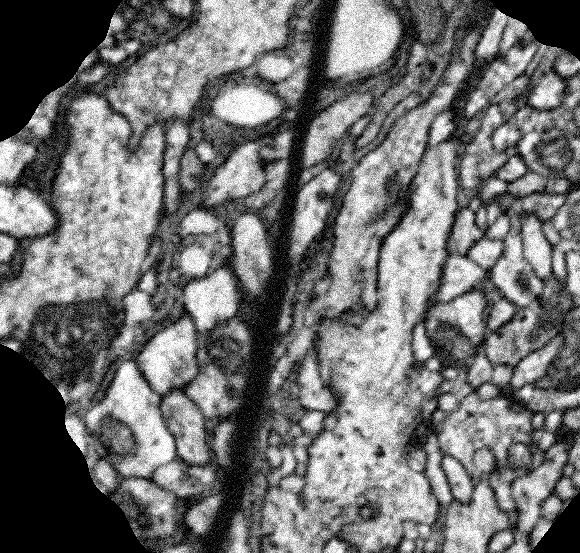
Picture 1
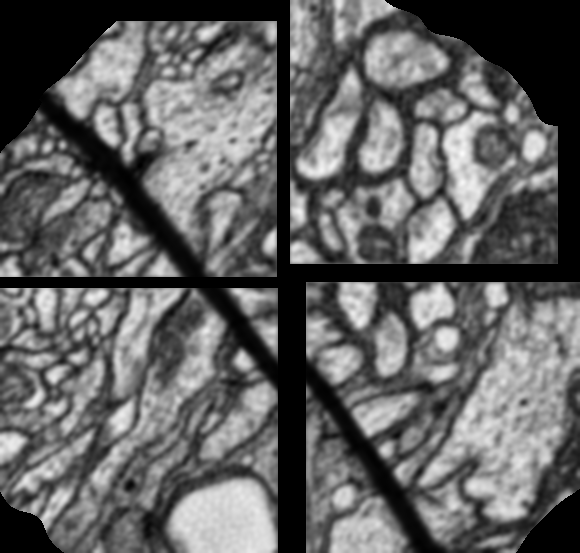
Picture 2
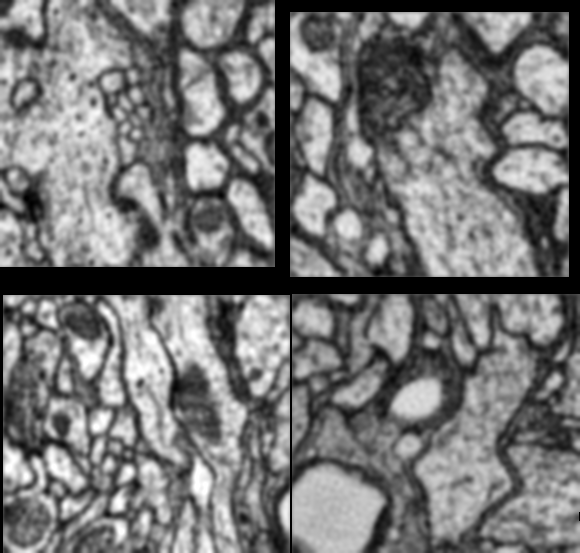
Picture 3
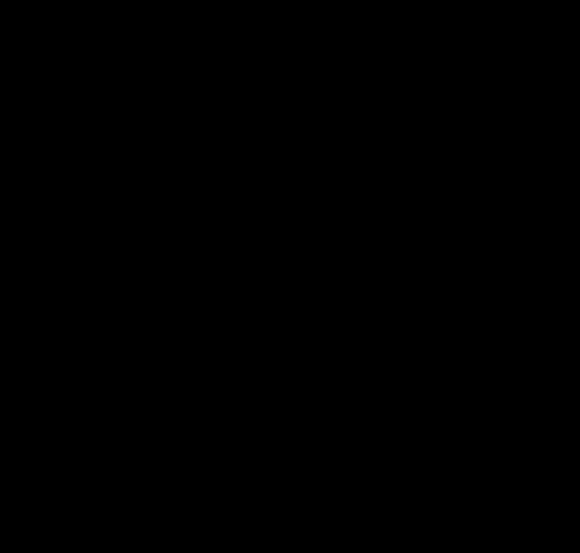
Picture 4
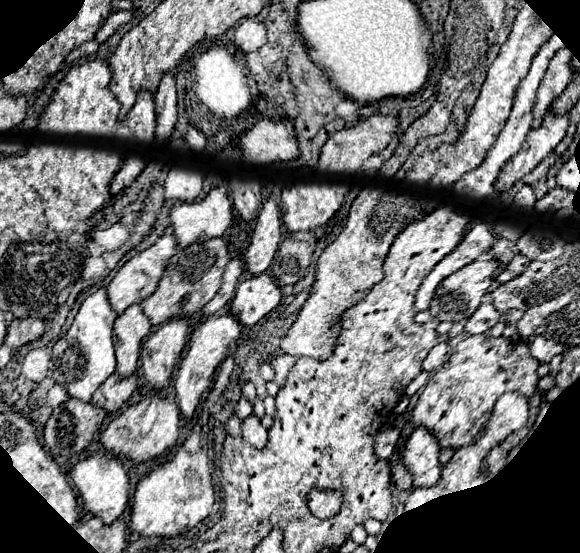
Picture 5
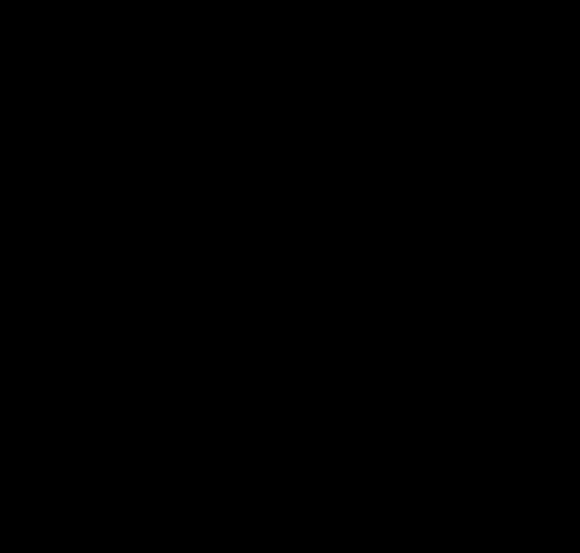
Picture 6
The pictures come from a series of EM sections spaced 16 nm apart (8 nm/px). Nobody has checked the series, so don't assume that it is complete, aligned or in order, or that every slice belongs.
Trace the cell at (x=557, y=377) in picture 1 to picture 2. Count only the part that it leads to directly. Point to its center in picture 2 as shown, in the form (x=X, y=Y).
(x=34, y=200)

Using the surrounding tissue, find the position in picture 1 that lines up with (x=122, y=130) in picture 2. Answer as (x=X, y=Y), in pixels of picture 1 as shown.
(x=442, y=473)

